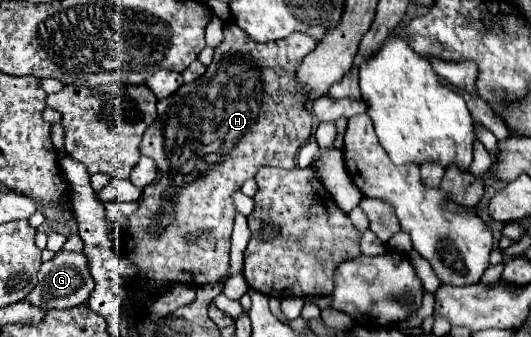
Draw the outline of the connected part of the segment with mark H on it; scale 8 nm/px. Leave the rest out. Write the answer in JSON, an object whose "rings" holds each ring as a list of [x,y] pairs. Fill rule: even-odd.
{"rings":[[[234,22],[226,24],[224,26],[224,42],[214,50],[214,60],[212,64],[208,66],[206,74],[196,80],[194,84],[184,84],[182,88],[178,88],[172,96],[168,96],[168,100],[160,100],[158,102],[158,118],[156,122],[148,128],[148,132],[144,132],[142,136],[142,142],[140,142],[140,154],[152,158],[156,162],[156,166],[162,170],[162,178],[156,186],[148,186],[142,194],[142,202],[140,202],[140,208],[128,216],[130,220],[130,228],[126,230],[126,236],[132,236],[130,242],[132,242],[132,260],[138,264],[138,281],[142,285],[144,290],[144,298],[146,302],[152,302],[152,304],[158,299],[158,294],[162,294],[162,286],[164,286],[164,280],[170,280],[170,282],[182,282],[182,284],[196,284],[198,286],[204,286],[208,282],[216,282],[220,280],[226,272],[228,272],[228,252],[230,252],[230,234],[232,234],[232,226],[234,226],[234,216],[236,216],[236,210],[234,210],[234,204],[232,204],[232,194],[238,192],[242,188],[242,184],[248,180],[248,178],[254,178],[256,172],[264,166],[272,166],[272,168],[296,168],[296,154],[300,150],[302,144],[306,144],[306,140],[310,138],[312,134],[312,112],[308,110],[308,92],[304,90],[304,86],[298,84],[298,78],[296,78],[296,70],[300,66],[300,62],[304,60],[306,54],[310,54],[312,50],[316,48],[316,42],[310,38],[310,36],[304,36],[304,34],[292,34],[288,38],[282,38],[282,40],[276,40],[272,42],[272,48],[268,54],[264,54],[264,50],[258,48],[258,42],[254,42],[242,28],[238,28]],[[188,236],[196,236],[194,242],[188,242]]]}

